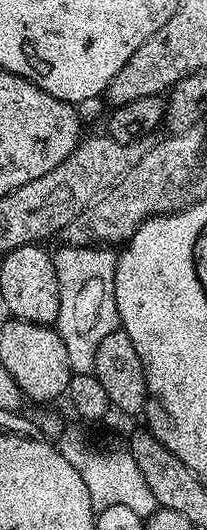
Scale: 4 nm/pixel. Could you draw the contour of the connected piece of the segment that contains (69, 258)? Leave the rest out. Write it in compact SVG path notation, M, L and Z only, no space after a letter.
M62 246L59 252L53 253L60 282L60 314L56 327L68 349L71 373L93 372L100 342L120 328L114 289L118 262L115 253L110 252L113 251L106 246Z

